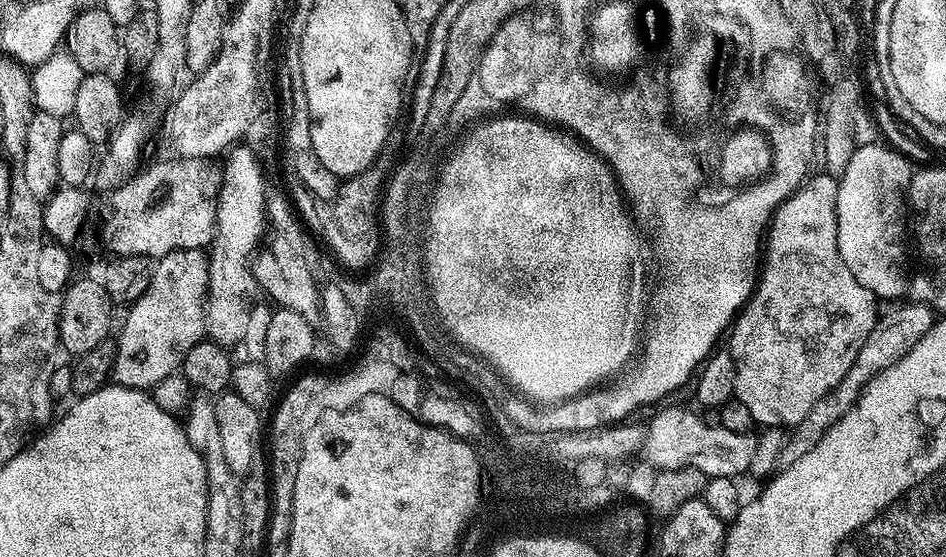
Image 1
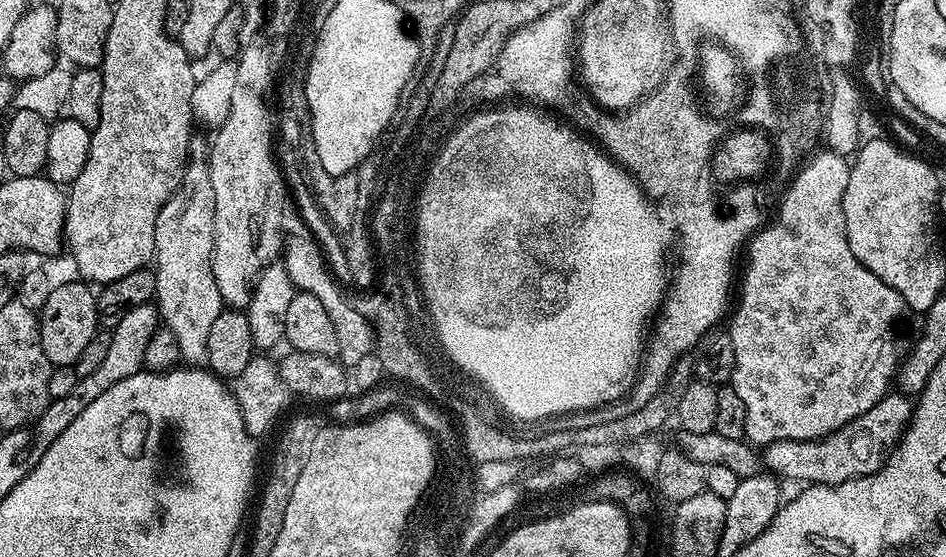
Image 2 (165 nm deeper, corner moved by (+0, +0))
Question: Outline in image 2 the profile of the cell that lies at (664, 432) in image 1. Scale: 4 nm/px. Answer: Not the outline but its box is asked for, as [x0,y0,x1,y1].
[763,391,913,486]

